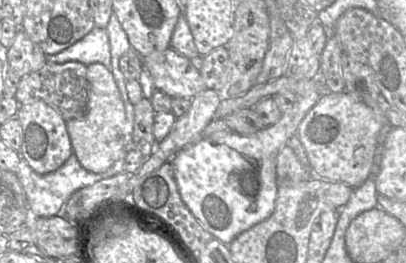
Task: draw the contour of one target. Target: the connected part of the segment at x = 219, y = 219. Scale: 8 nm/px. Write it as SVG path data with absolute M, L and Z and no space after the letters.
M326 91L300 96L297 103L284 112L278 122L254 134L241 135L231 130L219 131L181 149L168 161L173 165L175 180L184 204L214 238L229 245L240 233L273 213L277 197L277 156L288 140L296 134L299 124L324 92Z

